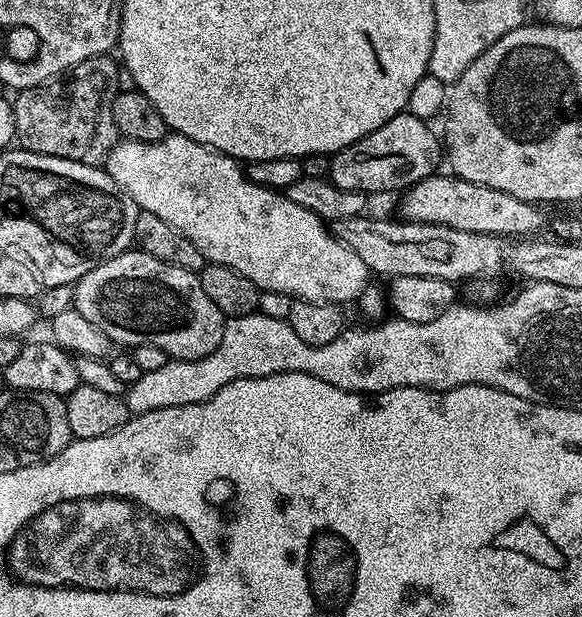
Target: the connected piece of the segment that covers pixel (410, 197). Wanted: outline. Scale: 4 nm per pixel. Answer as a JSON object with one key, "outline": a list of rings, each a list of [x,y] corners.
{"outline":[[[435,173],[420,180],[403,197],[401,214],[405,220],[432,222],[474,234],[494,234],[520,239],[539,234],[536,232],[544,225],[544,215],[537,204],[516,199],[514,195],[492,187],[470,183],[448,173]]]}

